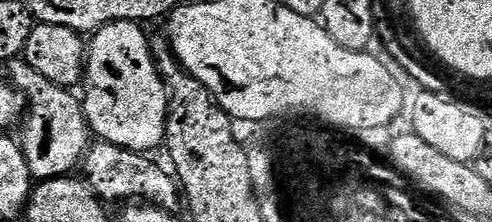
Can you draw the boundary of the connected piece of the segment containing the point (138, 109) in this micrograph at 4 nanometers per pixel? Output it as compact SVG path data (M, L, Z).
M112 22L100 27L90 42L86 71L89 92L108 106L112 117L108 126L111 141L129 150L152 152L168 134L168 90L144 30L139 22Z

